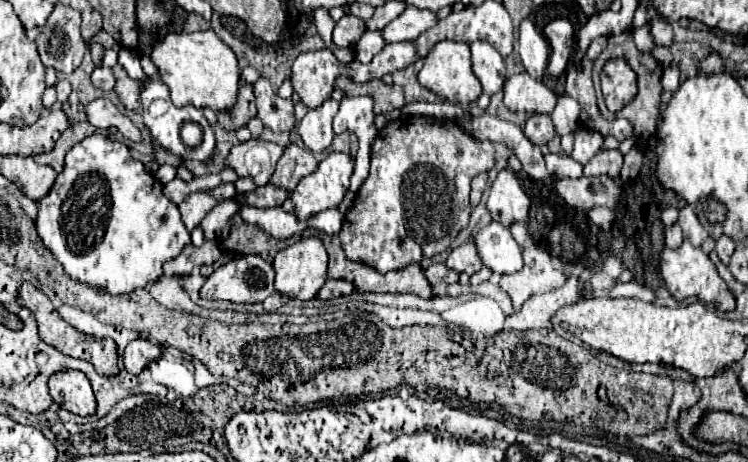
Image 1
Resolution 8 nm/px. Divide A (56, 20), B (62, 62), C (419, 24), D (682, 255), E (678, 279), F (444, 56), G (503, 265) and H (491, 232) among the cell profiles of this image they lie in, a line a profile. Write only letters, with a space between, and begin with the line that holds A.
A B
C
D E
F
G H

